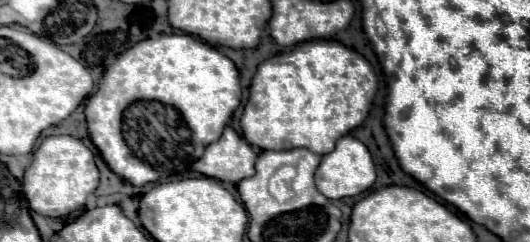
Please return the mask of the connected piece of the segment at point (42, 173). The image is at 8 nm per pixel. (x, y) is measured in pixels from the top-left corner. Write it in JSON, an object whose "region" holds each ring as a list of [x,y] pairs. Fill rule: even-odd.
{"region":[[[48,136],[42,140],[34,152],[32,164],[24,172],[22,190],[28,206],[50,218],[68,216],[74,210],[84,208],[88,194],[98,186],[98,168],[94,164],[94,154],[74,136]]]}

